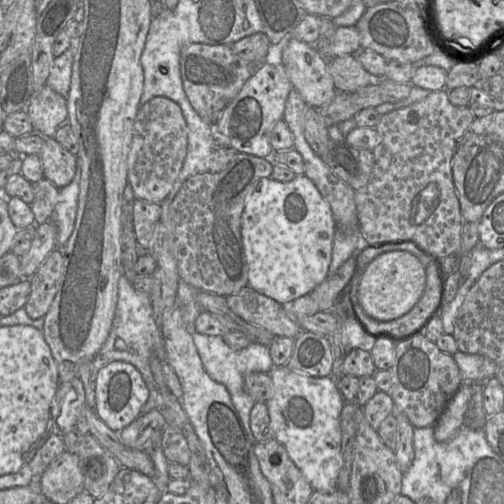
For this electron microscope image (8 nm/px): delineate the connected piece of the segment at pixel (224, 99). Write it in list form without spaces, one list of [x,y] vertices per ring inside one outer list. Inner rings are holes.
[[[190,43],[184,45],[180,52],[180,71],[185,94],[198,115],[210,123],[216,122],[213,121],[214,116],[222,113],[257,68],[240,59],[231,45]]]

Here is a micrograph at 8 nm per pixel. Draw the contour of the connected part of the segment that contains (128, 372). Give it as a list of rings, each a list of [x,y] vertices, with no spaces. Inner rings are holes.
[[[112,361],[99,370],[96,378],[95,412],[113,431],[121,431],[138,418],[148,398],[147,384],[139,370],[131,363]]]

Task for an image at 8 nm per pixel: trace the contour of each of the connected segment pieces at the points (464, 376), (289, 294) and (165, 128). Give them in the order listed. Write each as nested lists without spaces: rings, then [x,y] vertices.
[[[461,351],[452,355],[456,361],[462,382],[483,382],[495,377],[498,365],[483,355],[468,354]]]
[[[296,175],[289,182],[262,178],[247,195],[242,213],[247,287],[282,305],[309,294],[327,277],[335,231],[329,202],[306,175]]]
[[[158,96],[139,107],[127,161],[127,180],[135,199],[148,203],[161,203],[166,199],[182,169],[187,143],[187,124],[176,102]]]

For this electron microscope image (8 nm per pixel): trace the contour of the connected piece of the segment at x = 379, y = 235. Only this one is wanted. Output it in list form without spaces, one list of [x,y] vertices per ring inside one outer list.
[[[446,89],[431,91],[422,100],[380,117],[375,127],[379,142],[372,150],[372,175],[367,185],[355,193],[359,235],[363,244],[412,242],[427,258],[435,260],[460,253],[462,216],[452,177],[452,157],[458,141],[474,118],[468,106],[455,106],[450,102]]]

